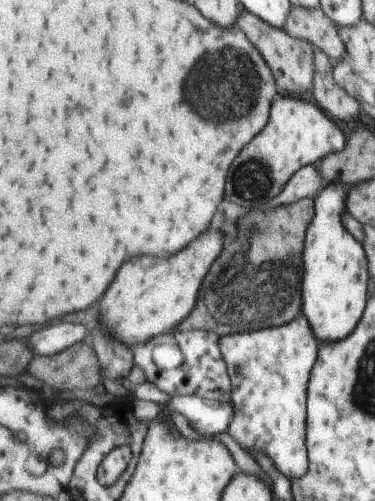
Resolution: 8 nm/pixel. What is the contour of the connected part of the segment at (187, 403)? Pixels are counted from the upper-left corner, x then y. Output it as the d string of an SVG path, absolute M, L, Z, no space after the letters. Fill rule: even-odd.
M199 395L172 396L166 408L166 414L180 413L200 436L210 438L228 432L230 423L236 417L234 403L206 399Z

